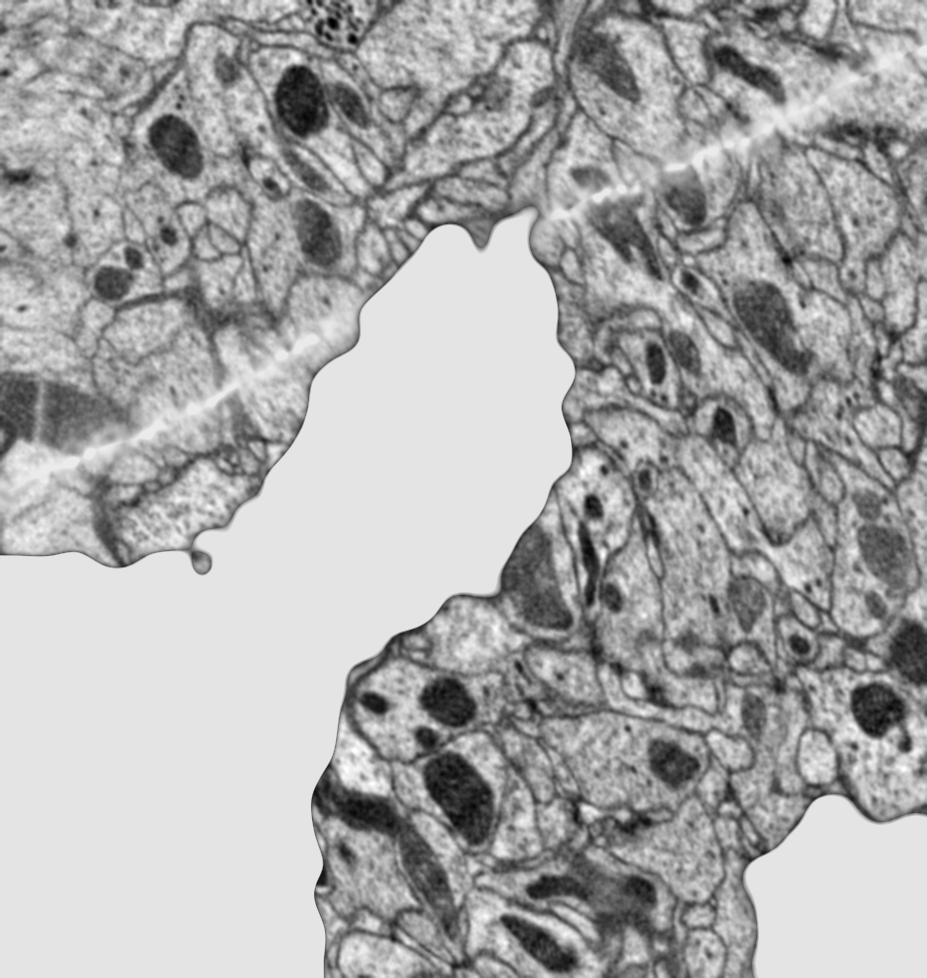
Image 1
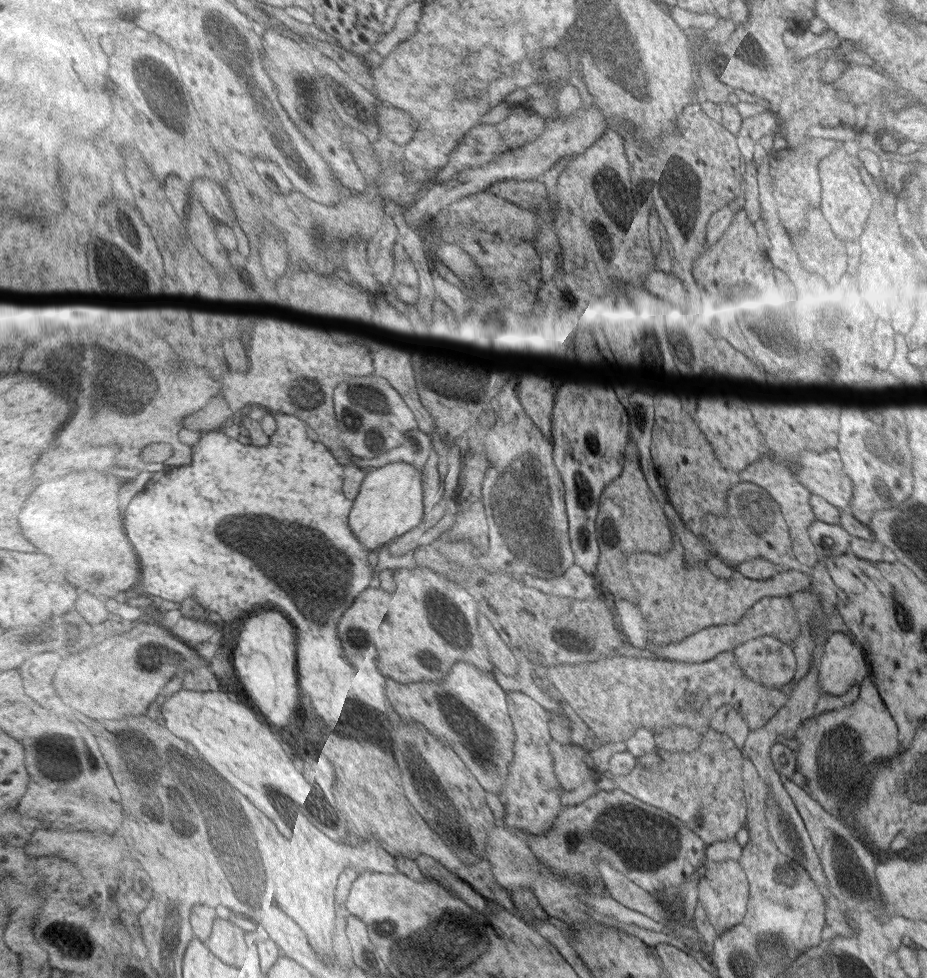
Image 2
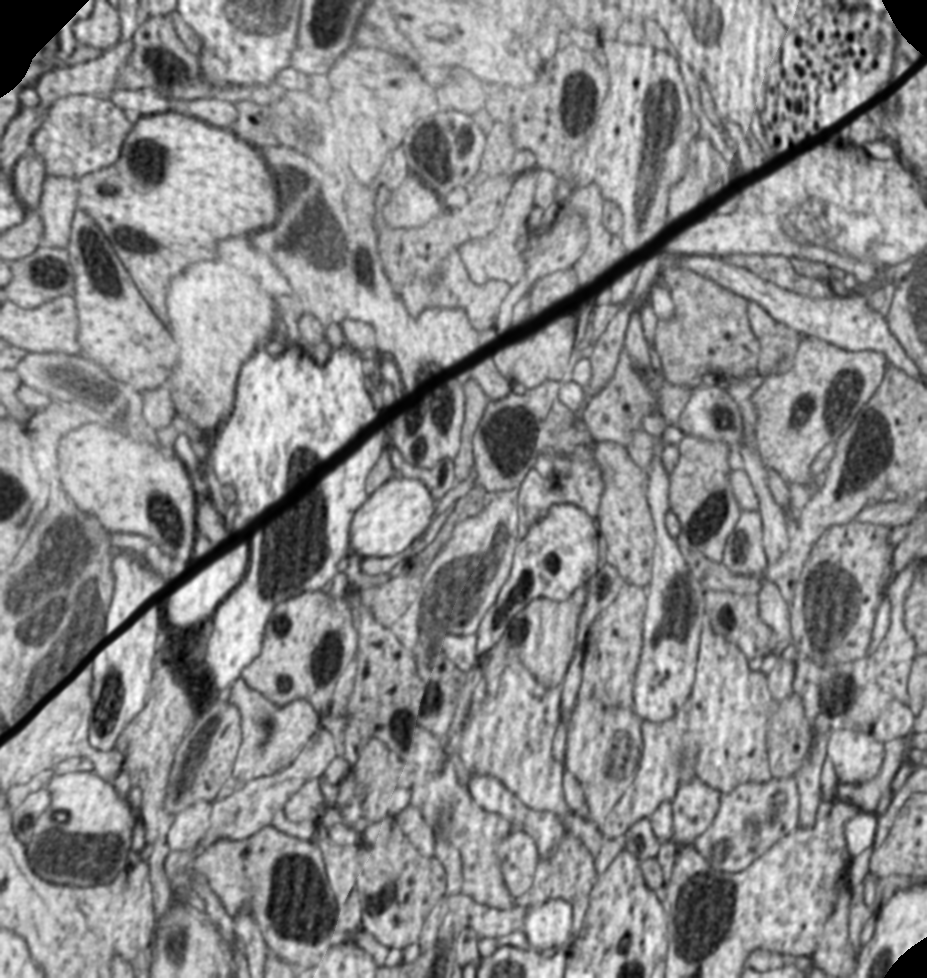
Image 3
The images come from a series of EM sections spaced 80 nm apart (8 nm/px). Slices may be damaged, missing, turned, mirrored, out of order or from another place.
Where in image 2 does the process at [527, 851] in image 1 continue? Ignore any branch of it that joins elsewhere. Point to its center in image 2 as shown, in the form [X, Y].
[534, 799]

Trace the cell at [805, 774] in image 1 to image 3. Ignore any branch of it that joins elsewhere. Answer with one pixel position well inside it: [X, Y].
[549, 924]

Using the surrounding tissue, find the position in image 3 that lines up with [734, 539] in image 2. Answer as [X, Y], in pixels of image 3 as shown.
[589, 755]

